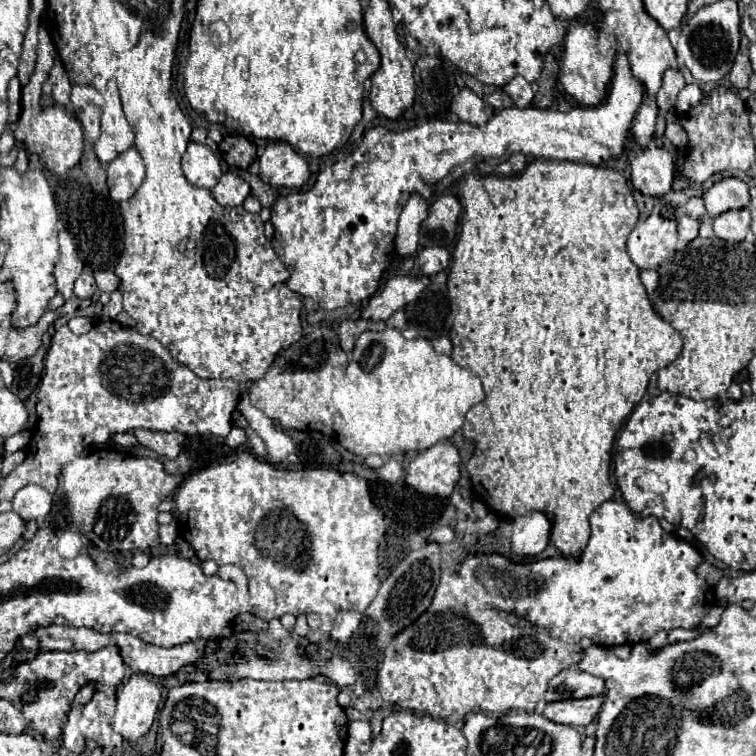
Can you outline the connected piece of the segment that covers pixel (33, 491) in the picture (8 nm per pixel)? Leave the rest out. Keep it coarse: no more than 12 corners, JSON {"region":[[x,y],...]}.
{"region":[[25,486],[13,498],[23,520],[43,520],[51,496],[43,486]]}

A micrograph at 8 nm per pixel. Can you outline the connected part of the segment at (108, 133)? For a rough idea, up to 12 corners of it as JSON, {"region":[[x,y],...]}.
{"region":[[109,82],[103,92],[101,138],[93,144],[107,164],[133,146],[121,100]]}

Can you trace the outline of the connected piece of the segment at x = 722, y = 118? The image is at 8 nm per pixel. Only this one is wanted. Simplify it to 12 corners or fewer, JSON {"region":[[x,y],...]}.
{"region":[[729,88],[691,106],[683,174],[753,178],[747,108]]}

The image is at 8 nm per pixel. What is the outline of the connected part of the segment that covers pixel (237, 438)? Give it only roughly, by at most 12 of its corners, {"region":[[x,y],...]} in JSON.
{"region":[[231,428],[227,440],[229,446],[237,448],[247,442],[241,428]]}

